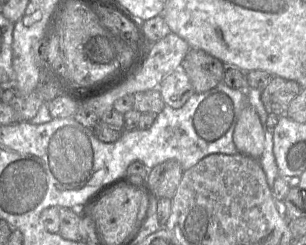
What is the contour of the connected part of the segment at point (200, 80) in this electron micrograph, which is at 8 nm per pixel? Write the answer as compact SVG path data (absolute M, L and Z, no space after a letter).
M190 48L181 67L187 74L195 93L216 87L223 79L223 63L201 49Z

